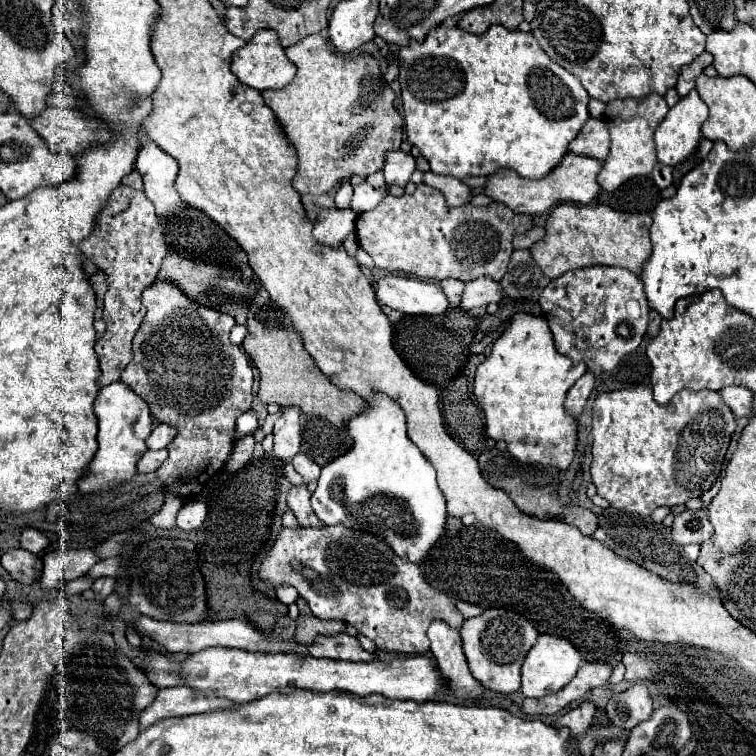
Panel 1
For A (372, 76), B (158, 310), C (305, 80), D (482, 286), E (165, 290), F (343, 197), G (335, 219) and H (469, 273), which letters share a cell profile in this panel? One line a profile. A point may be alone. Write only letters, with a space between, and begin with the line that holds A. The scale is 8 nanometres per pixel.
A C
B E
D
F
G
H

